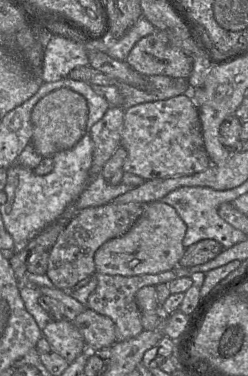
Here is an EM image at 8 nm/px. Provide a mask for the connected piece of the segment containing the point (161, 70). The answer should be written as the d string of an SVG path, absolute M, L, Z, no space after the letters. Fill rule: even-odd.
M158 30L141 38L125 61L145 76L188 78L191 73L191 59L170 42L166 32Z

